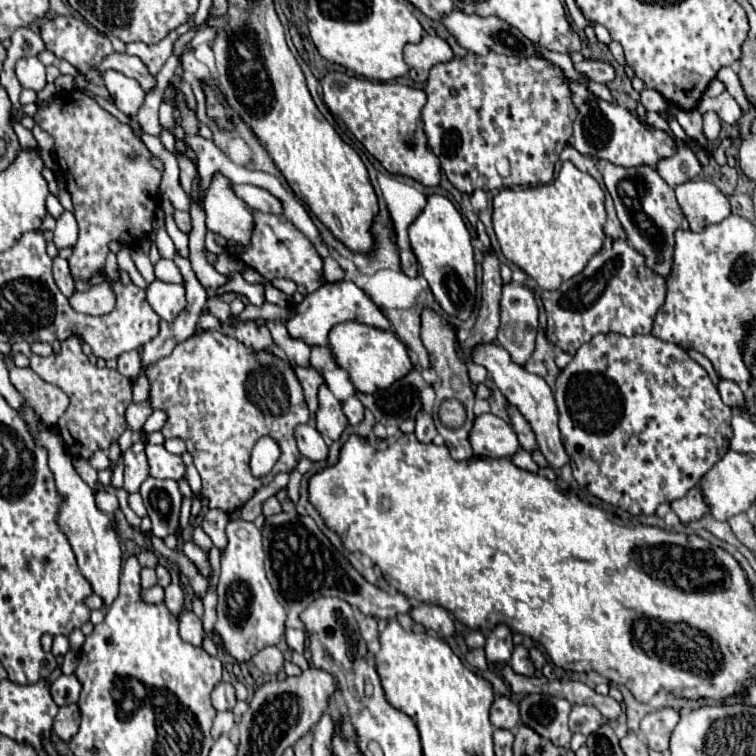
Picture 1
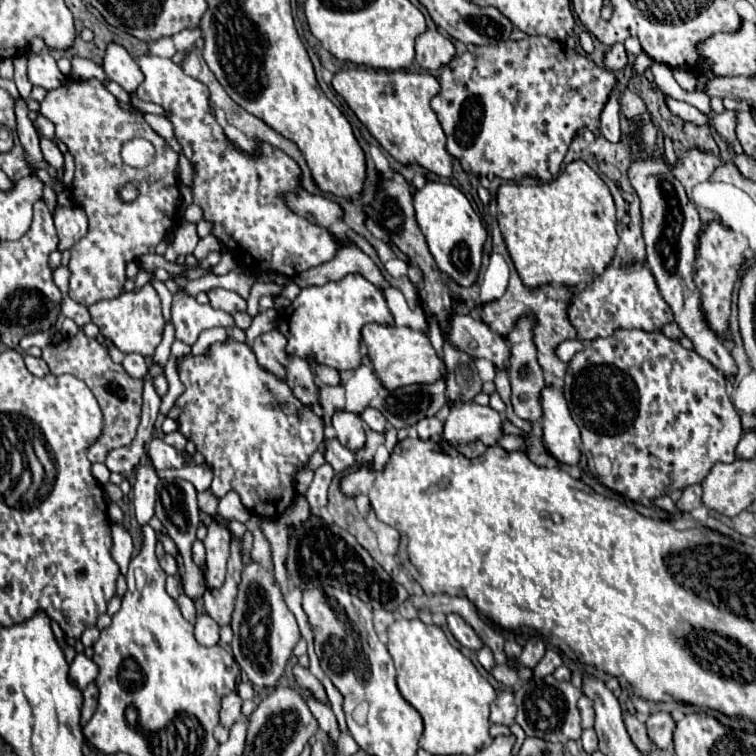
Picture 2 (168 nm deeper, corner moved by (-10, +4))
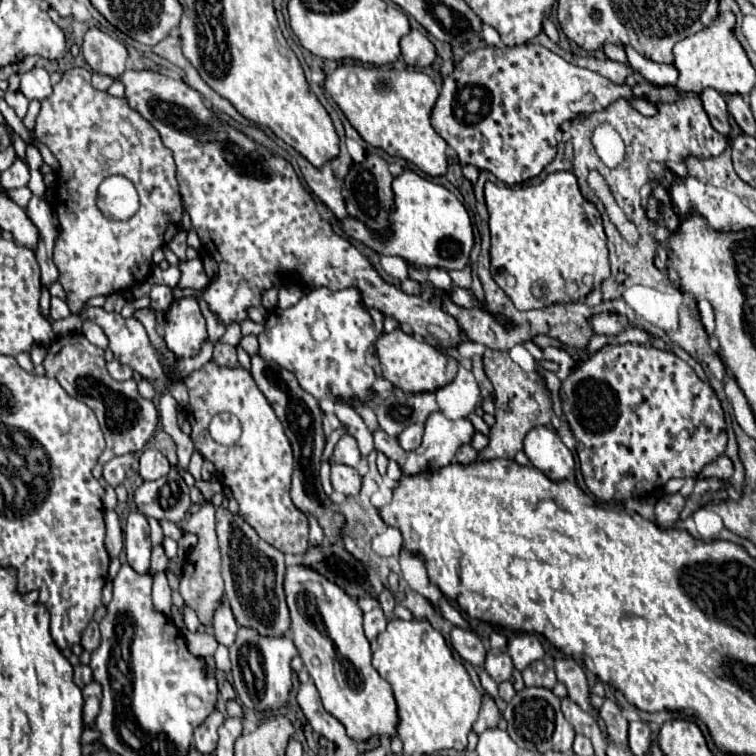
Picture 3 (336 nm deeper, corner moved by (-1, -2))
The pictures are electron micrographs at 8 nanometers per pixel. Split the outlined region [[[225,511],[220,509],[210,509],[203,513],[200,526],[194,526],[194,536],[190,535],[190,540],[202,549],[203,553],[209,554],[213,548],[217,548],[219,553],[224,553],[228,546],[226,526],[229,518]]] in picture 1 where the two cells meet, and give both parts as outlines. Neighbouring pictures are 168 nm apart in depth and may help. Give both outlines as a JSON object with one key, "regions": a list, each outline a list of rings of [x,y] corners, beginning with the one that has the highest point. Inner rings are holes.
{"regions":[[[[210,509],[207,513],[203,513],[199,526],[202,532],[210,537],[213,548],[217,548],[221,554],[224,553],[224,550],[228,546],[226,533],[226,526],[229,523],[228,516],[225,511],[220,509]]],[[[194,526],[193,527],[194,536],[190,535],[190,540],[198,545],[199,549],[202,549],[203,553],[209,554],[209,551],[213,549],[213,544],[211,544],[211,539],[206,535],[206,533],[202,532],[201,527]]]]}

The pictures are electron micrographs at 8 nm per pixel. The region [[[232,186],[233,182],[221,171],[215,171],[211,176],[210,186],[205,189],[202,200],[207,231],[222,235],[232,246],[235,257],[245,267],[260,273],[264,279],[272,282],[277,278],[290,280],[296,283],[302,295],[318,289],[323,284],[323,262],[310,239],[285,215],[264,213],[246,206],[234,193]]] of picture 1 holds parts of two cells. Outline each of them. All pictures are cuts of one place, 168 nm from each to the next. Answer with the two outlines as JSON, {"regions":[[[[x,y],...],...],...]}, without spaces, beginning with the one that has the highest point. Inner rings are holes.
{"regions":[[[[221,171],[211,176],[202,200],[207,231],[222,235],[230,246],[246,246],[253,229],[253,215],[232,190],[233,182]]],[[[251,208],[249,211],[253,215],[254,222],[250,241],[246,246],[232,245],[235,257],[238,257],[245,267],[254,269],[268,281],[274,282],[277,278],[283,278],[296,283],[297,290],[302,295],[318,289],[323,284],[321,279],[323,262],[310,239],[283,214],[264,213]]]]}

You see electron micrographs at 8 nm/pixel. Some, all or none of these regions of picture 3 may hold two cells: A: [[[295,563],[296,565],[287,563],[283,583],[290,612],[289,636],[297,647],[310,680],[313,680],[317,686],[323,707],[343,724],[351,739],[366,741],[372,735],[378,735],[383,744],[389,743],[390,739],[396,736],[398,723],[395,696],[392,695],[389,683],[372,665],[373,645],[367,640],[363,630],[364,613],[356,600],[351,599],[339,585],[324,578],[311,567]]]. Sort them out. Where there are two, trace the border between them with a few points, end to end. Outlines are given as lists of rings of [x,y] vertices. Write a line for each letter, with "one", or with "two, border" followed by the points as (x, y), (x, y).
A: one

